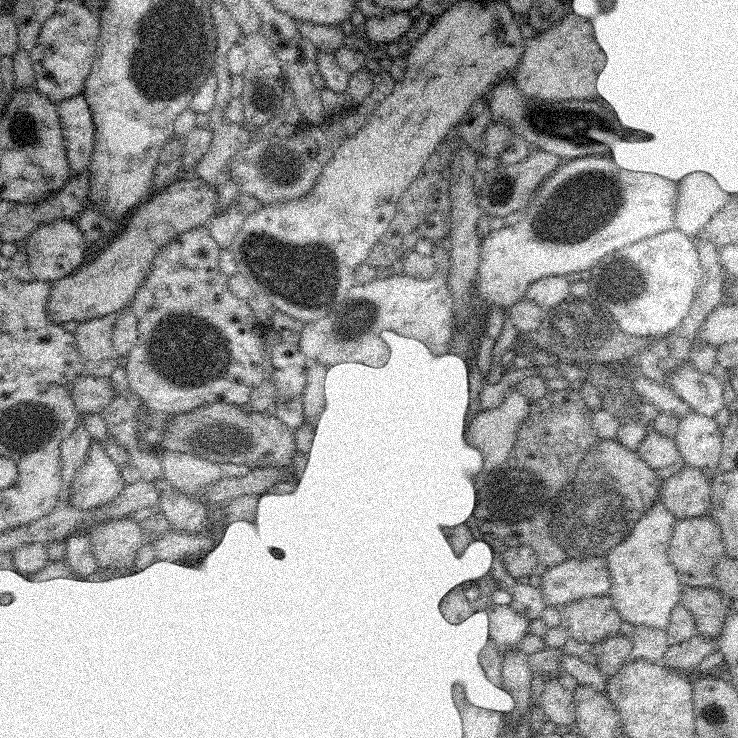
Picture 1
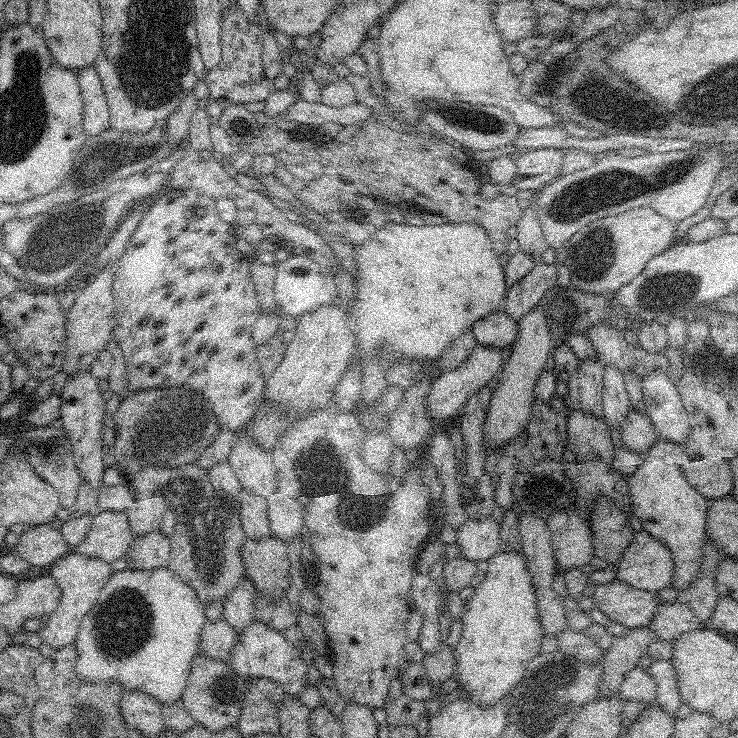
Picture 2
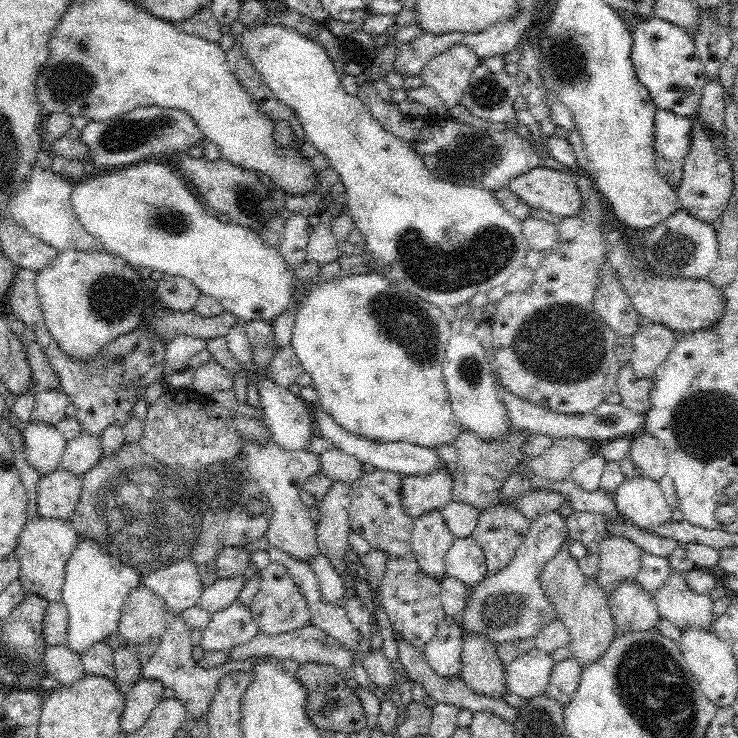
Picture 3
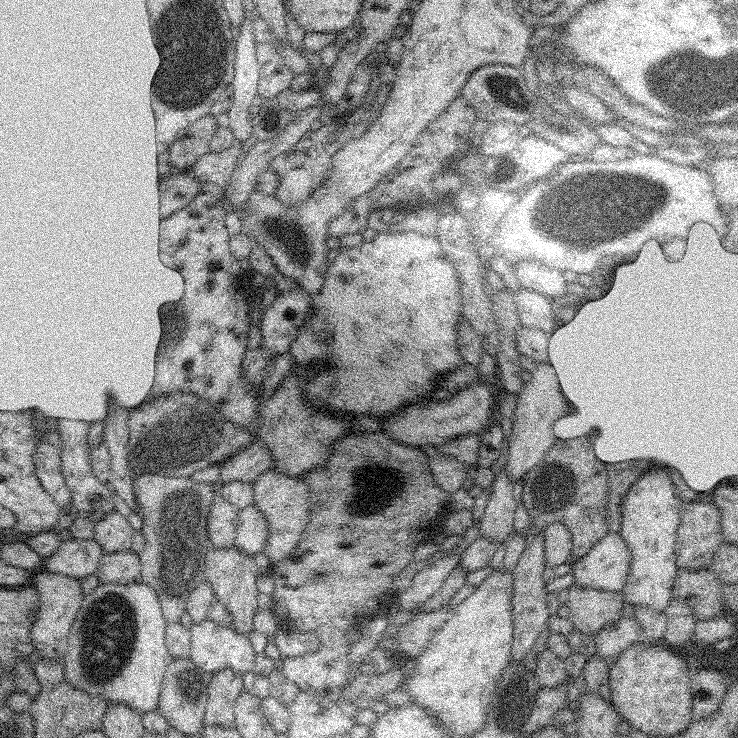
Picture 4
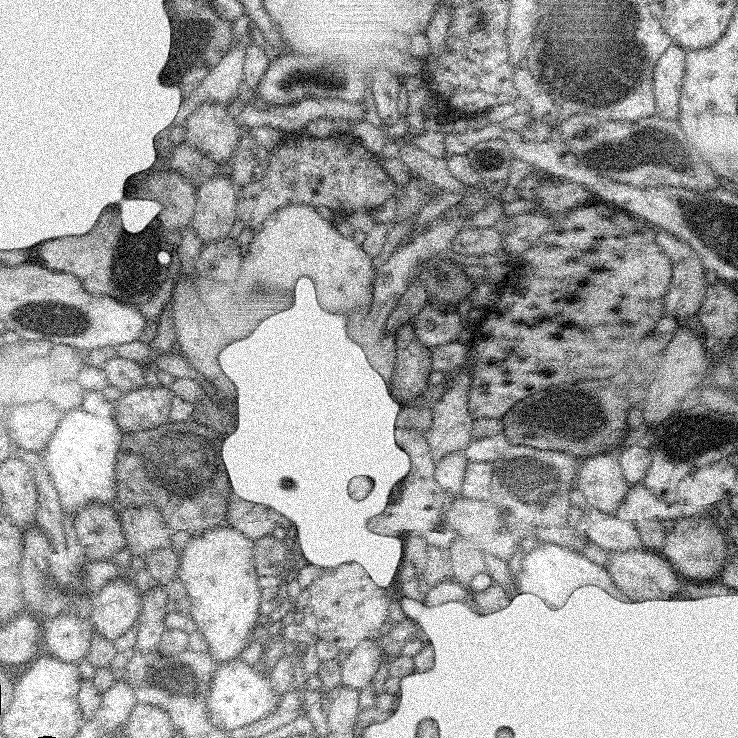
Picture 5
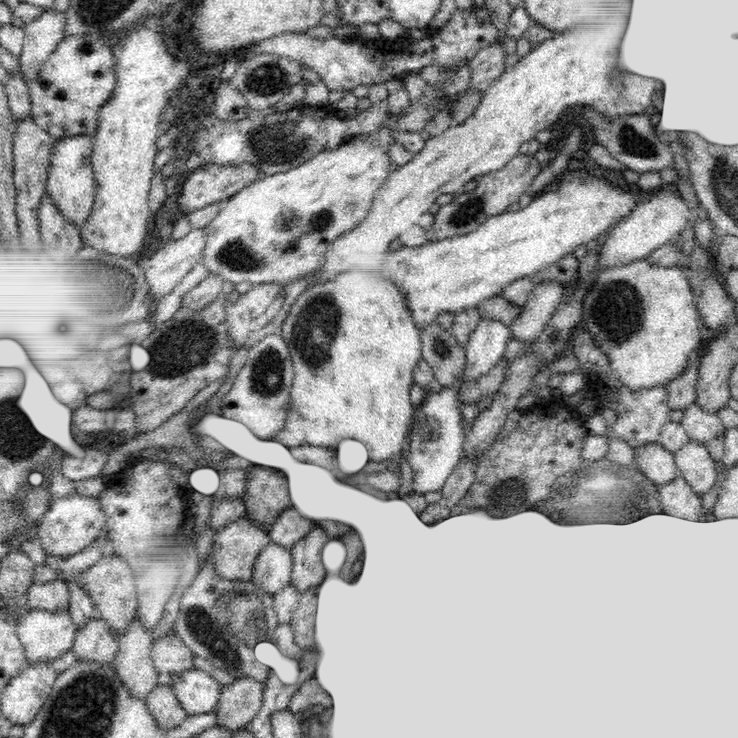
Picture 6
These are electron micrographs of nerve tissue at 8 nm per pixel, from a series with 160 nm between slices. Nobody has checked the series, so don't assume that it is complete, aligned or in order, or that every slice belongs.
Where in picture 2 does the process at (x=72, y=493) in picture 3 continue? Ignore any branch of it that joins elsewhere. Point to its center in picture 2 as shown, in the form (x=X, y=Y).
(x=707, y=469)

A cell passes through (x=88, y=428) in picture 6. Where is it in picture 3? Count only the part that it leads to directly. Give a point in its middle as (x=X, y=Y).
(x=608, y=421)

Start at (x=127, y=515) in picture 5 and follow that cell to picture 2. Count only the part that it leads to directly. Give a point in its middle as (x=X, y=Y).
(x=612, y=531)

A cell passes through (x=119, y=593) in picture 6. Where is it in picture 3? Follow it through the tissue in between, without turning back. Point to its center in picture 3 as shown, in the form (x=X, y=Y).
(x=619, y=557)

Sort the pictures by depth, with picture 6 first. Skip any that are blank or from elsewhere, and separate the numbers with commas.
6, 3, 1, 4, 2, 5

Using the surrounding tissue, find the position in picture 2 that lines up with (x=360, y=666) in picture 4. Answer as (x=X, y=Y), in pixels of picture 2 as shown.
(x=398, y=686)

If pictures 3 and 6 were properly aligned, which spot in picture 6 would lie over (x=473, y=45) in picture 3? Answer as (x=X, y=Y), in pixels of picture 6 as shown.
(x=284, y=38)

